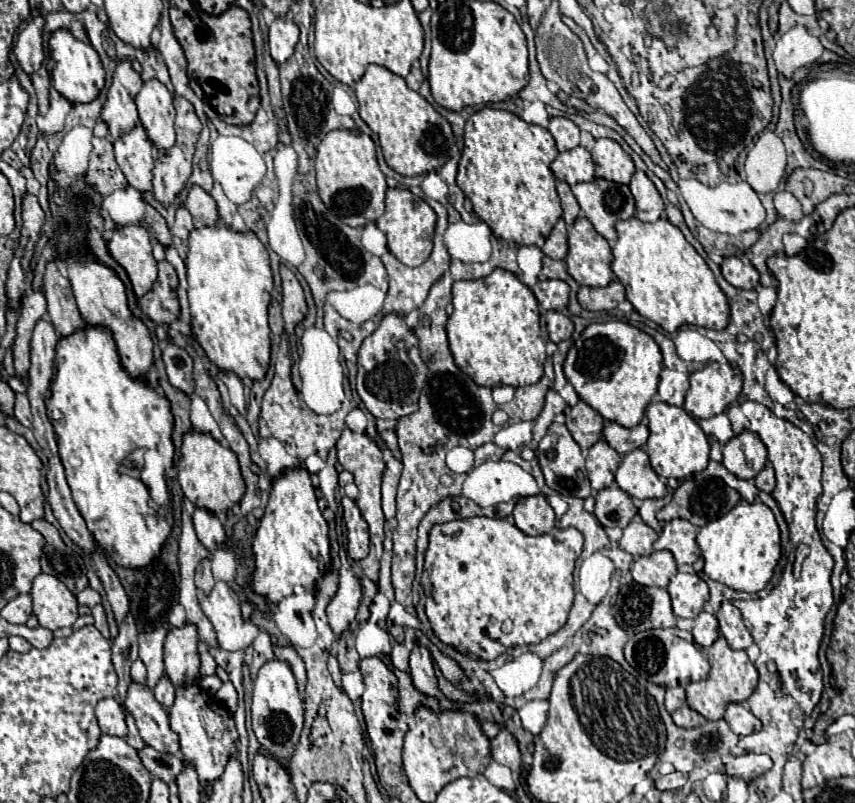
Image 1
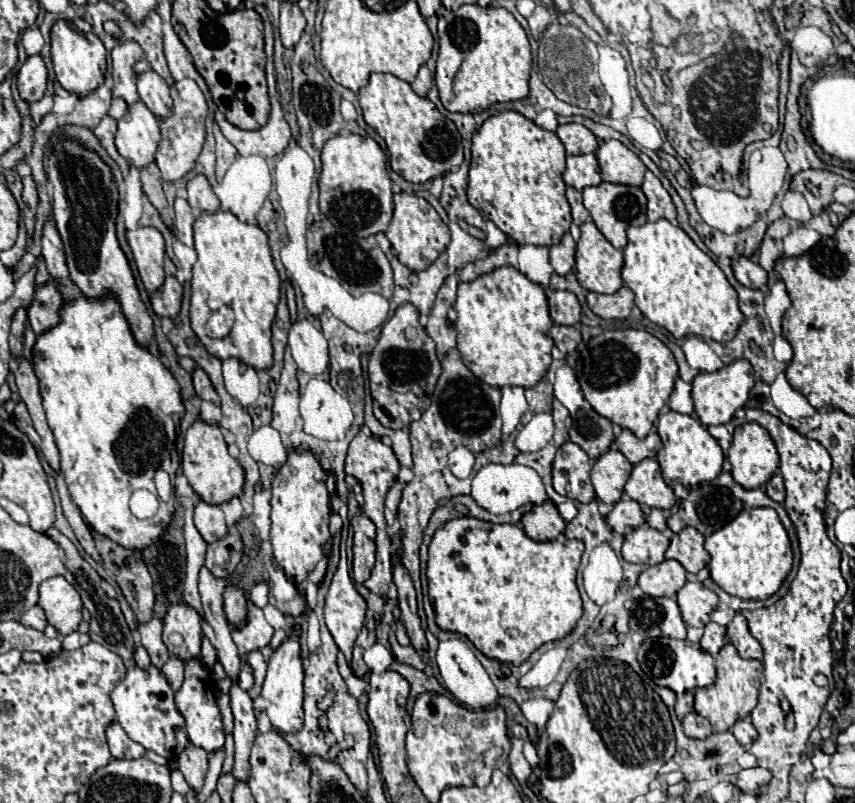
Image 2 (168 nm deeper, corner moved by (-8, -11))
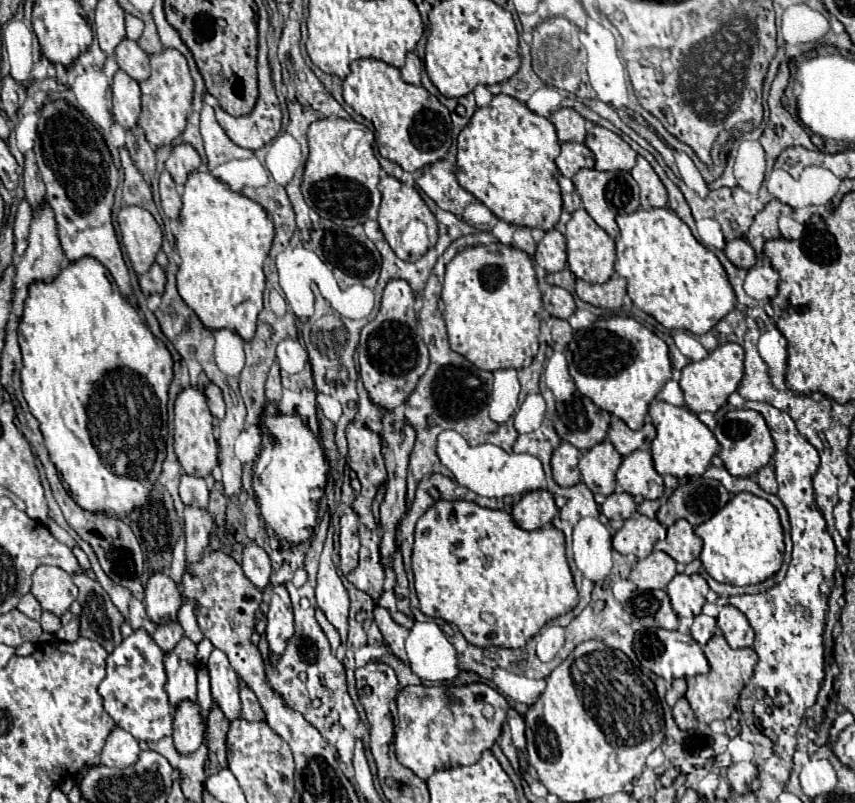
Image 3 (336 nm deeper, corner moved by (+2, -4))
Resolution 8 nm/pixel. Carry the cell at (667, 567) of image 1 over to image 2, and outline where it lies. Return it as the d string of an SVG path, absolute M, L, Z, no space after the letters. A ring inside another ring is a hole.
M664 560L662 564L648 566L640 578L638 586L649 596L674 598L676 592L686 584L686 572L676 564L676 560Z

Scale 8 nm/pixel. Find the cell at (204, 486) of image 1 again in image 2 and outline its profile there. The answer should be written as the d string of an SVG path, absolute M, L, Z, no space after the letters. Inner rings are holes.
M196 418L184 436L182 472L194 492L210 504L222 504L232 496L238 496L244 486L244 468L238 464L238 460L228 454L228 446L224 442L220 426L208 424L202 418Z

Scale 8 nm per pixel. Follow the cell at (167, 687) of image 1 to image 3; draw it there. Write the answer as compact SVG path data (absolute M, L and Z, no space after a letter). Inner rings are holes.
M172 621L172 623L166 623L166 625L160 625L154 633L154 643L164 651L164 653L170 653L178 641L182 639L182 627L178 621Z

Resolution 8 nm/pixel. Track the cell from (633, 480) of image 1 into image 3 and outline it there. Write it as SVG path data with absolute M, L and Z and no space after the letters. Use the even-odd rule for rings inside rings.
M642 449L624 457L616 473L616 481L626 493L634 497L640 495L644 499L660 499L664 495L662 475L656 473L650 453Z

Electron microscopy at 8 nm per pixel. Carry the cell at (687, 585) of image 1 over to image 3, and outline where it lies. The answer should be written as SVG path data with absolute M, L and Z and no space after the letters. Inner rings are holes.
M676 575L668 586L666 593L672 601L672 609L678 617L696 617L702 611L702 605L706 601L708 583L698 575Z

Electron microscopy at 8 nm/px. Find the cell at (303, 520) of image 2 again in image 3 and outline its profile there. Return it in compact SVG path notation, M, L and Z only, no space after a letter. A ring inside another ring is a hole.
M276 415L264 421L262 429L264 447L254 463L254 493L264 517L264 523L274 531L274 537L282 543L298 545L310 539L316 515L318 501L324 495L328 461L320 441L312 431L294 415Z

